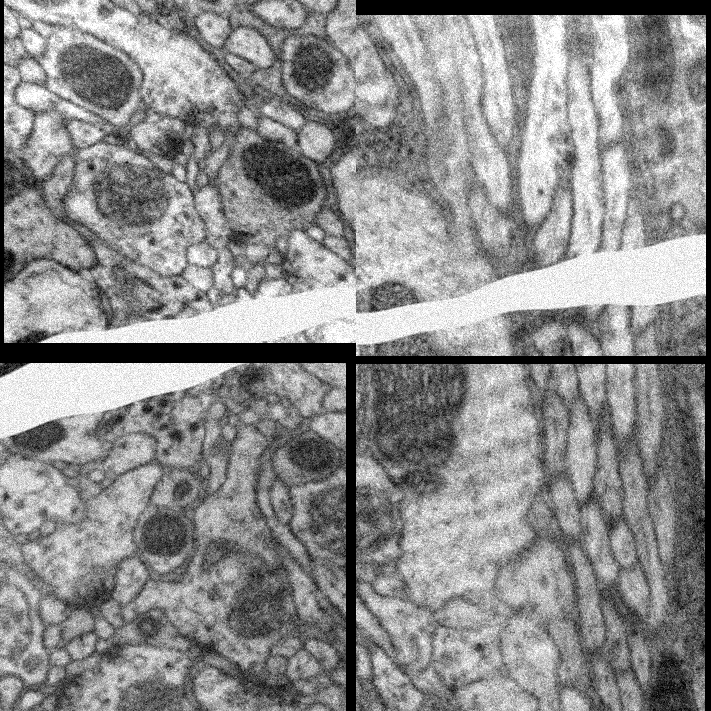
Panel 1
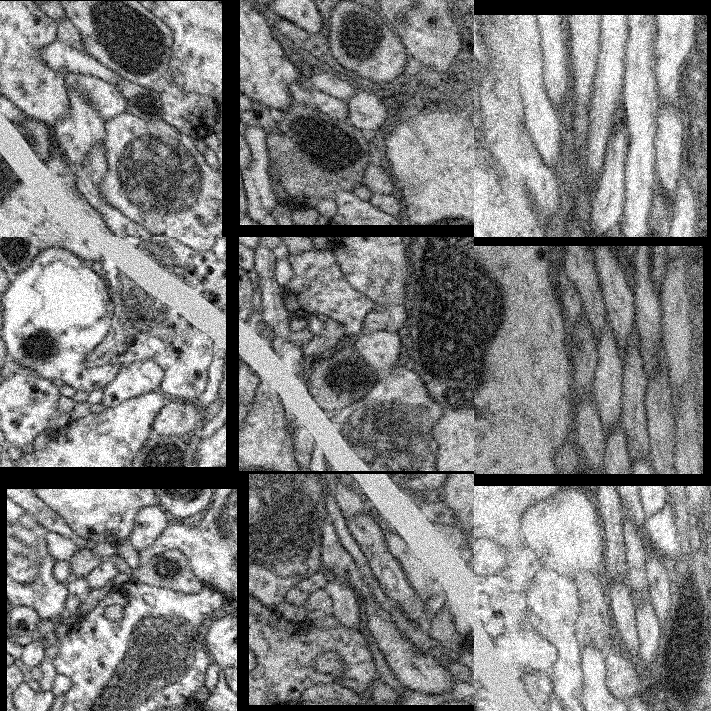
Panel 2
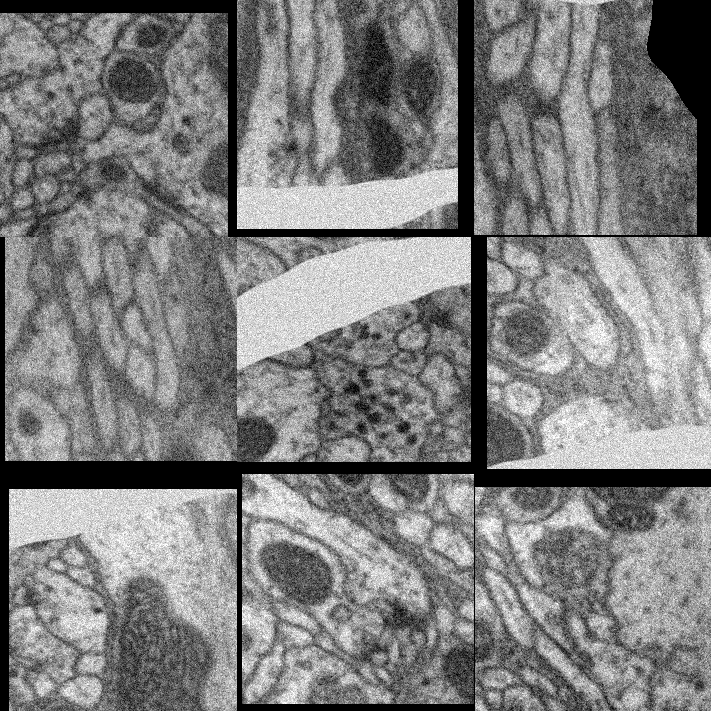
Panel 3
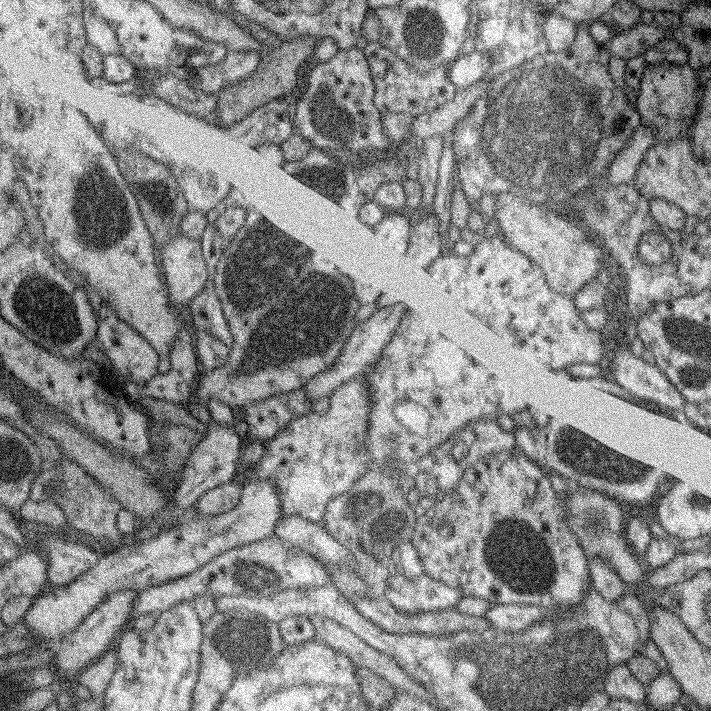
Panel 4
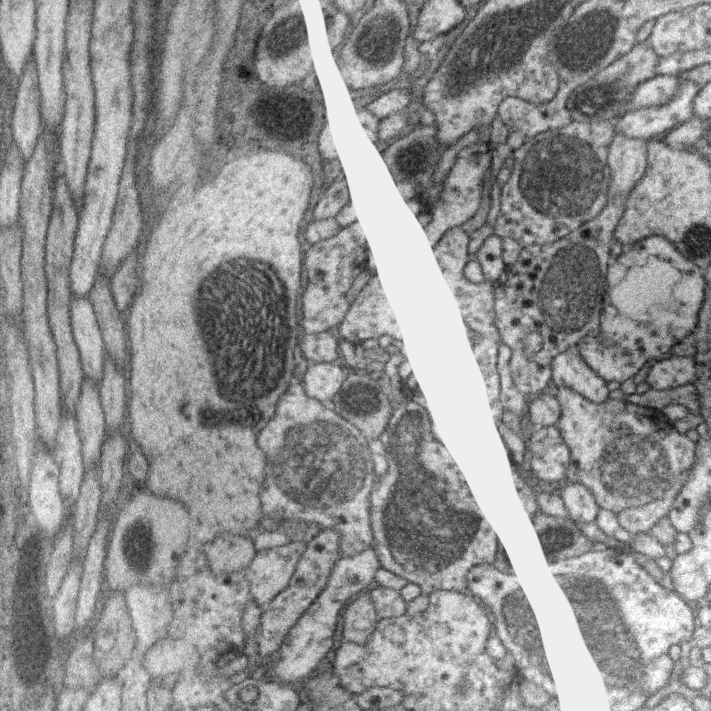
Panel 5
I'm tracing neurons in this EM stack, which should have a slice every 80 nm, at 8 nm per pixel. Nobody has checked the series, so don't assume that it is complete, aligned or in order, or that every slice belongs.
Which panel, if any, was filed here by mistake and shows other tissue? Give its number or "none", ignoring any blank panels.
4

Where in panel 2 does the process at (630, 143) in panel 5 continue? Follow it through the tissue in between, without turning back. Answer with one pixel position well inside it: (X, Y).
(84, 130)

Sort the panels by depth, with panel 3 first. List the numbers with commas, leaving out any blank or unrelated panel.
3, 1, 2, 5

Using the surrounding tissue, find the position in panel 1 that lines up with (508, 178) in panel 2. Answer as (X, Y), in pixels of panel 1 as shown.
(455, 211)

